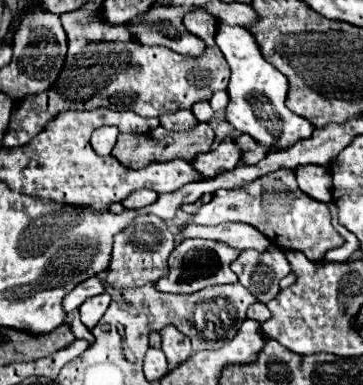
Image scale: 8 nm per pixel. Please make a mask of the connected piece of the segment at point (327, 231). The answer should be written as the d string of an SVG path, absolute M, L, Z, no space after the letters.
M278 171L278 173L264 175L258 181L252 181L250 185L238 189L218 189L212 201L200 207L192 223L200 223L200 225L218 225L224 221L250 223L256 229L260 229L280 249L296 249L302 251L308 259L320 261L326 255L326 251L340 247L344 243L344 239L336 233L336 229L330 223L328 205L330 203L314 201L312 197L302 193L292 181L290 173L282 189L282 171Z

